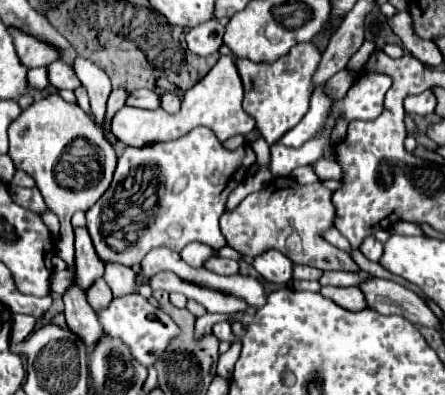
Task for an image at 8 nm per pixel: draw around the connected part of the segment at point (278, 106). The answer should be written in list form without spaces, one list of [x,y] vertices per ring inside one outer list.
[[[310,40],[310,42],[300,42],[296,44],[286,56],[278,58],[276,62],[258,62],[254,64],[252,60],[238,60],[238,72],[242,76],[242,84],[244,84],[244,108],[246,112],[250,112],[250,116],[254,116],[256,120],[256,128],[262,132],[262,136],[266,138],[268,144],[274,144],[282,138],[282,134],[290,128],[294,128],[300,118],[308,112],[310,108],[310,98],[314,92],[314,74],[318,70],[318,64],[322,60],[322,54],[318,50],[318,46]]]

